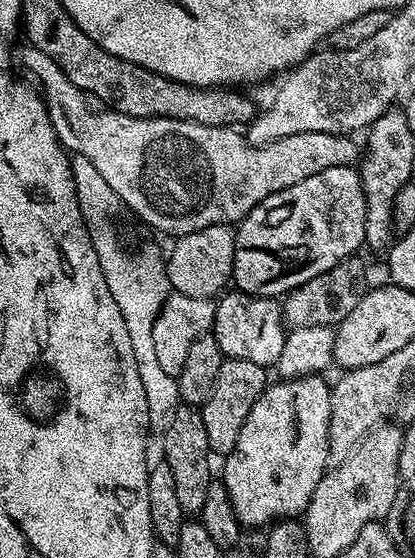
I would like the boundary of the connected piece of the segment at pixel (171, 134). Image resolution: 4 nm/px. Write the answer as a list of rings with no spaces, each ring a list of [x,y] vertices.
[[[28,44],[25,45],[25,50],[22,51],[21,54],[19,51],[18,58],[19,61],[20,58],[24,61],[25,68],[36,77],[36,79],[34,79],[35,85],[48,104],[50,124],[54,124],[54,132],[58,136],[60,143],[63,144],[65,150],[77,154],[85,154],[90,160],[94,160],[94,168],[98,168],[98,172],[102,172],[102,180],[106,180],[106,184],[110,184],[110,188],[114,188],[114,192],[119,196],[121,203],[123,203],[127,209],[129,206],[146,225],[153,226],[154,229],[161,230],[164,234],[181,236],[183,234],[198,232],[200,229],[210,228],[211,226],[238,224],[259,204],[259,202],[266,200],[266,196],[270,196],[274,192],[282,192],[286,188],[290,188],[294,184],[306,180],[306,176],[318,176],[318,172],[326,172],[326,168],[352,166],[362,154],[361,147],[356,147],[355,137],[347,134],[298,132],[294,136],[286,136],[285,138],[274,140],[269,146],[251,146],[247,137],[245,137],[239,129],[231,126],[207,126],[206,124],[198,124],[190,120],[176,120],[174,118],[139,118],[138,116],[126,116],[116,110],[107,108],[101,109],[101,114],[95,114],[94,111],[87,110],[86,107],[80,106],[82,91],[68,79],[66,72],[62,72],[62,68],[58,68],[58,64],[54,64],[54,60],[50,60],[50,56],[46,56],[46,52],[42,52],[38,48],[34,48],[31,44]]]

